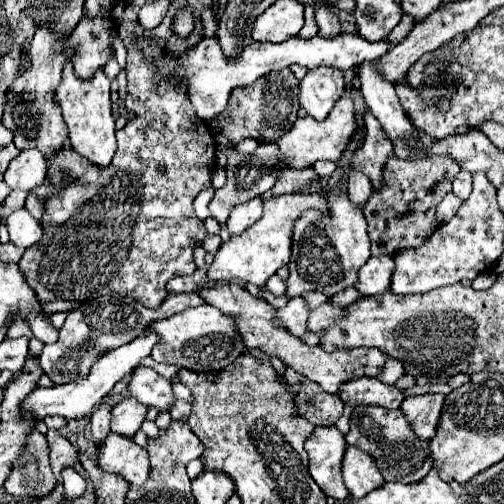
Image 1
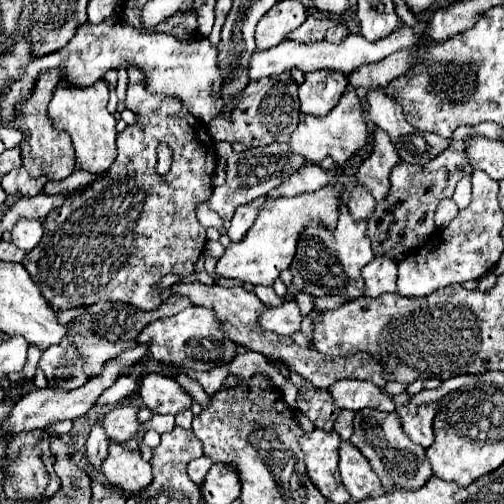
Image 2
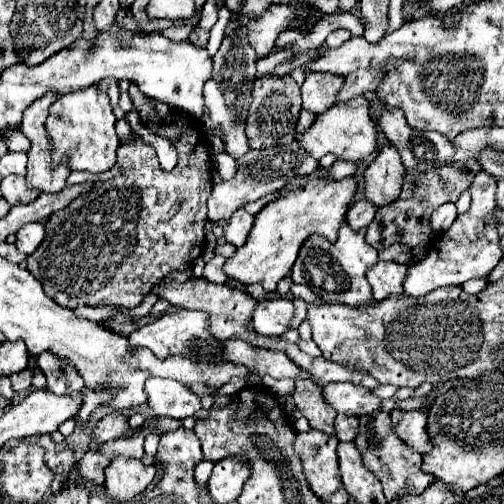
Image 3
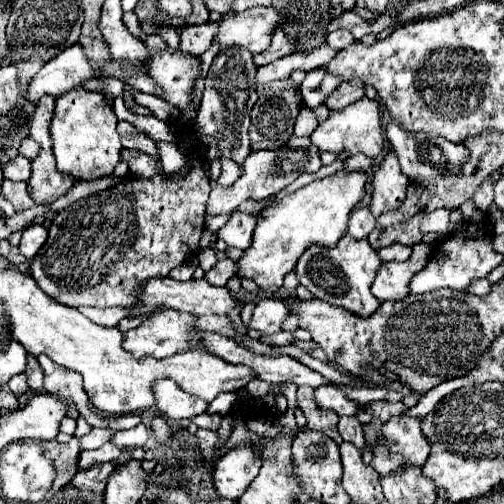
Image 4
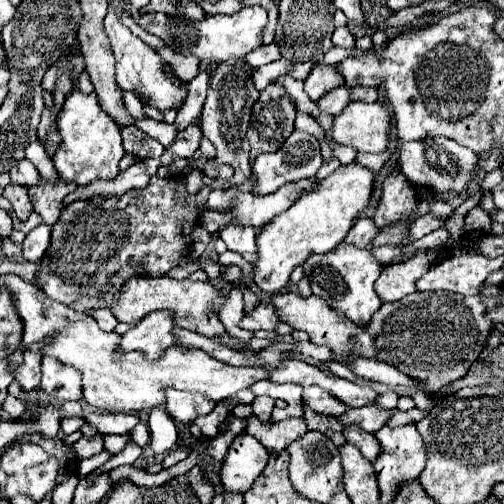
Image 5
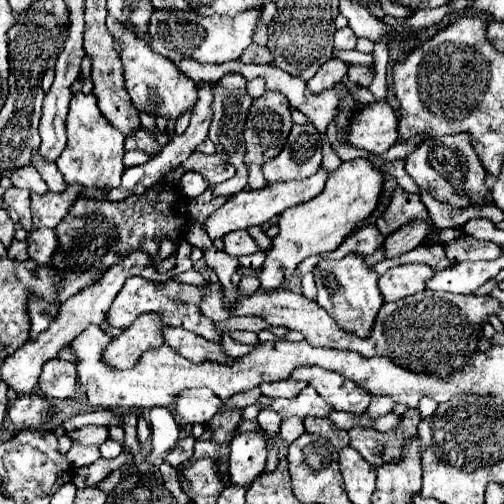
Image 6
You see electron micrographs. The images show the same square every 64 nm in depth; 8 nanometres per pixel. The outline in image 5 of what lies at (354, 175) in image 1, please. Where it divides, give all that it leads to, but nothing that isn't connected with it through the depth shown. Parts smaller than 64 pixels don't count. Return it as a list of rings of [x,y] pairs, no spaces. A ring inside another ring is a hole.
[[[358,218],[356,224],[352,226],[352,230],[348,232],[348,236],[344,238],[346,244],[352,244],[356,248],[364,248],[370,250],[372,248],[372,240],[376,238],[378,228],[370,218]]]

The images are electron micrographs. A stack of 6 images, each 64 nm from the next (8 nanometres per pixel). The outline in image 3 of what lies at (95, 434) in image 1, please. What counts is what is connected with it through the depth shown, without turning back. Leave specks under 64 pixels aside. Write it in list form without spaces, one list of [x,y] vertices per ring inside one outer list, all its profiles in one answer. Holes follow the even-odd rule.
[[[90,444],[86,456],[78,462],[78,474],[82,480],[92,482],[94,486],[100,486],[104,482],[104,470],[110,460],[106,456],[100,456],[96,452],[96,448],[98,448],[98,444]]]

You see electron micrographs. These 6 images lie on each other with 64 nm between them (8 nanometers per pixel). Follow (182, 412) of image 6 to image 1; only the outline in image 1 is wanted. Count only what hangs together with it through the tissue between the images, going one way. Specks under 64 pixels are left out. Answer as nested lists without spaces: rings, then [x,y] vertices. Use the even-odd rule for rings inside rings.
[[[138,368],[128,390],[138,402],[146,406],[154,406],[158,408],[158,412],[170,412],[176,400],[172,392],[172,382],[162,378],[150,368]]]

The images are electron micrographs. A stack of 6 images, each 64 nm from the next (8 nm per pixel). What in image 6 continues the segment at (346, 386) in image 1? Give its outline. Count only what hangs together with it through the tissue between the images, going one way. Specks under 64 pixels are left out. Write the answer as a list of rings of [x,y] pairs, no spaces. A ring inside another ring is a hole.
[[[306,386],[296,398],[289,400],[278,398],[270,402],[270,408],[274,412],[278,412],[282,418],[290,418],[290,416],[298,416],[300,420],[308,418],[308,416],[328,416],[332,412],[332,408],[328,408],[328,404],[324,404],[322,396],[316,396],[316,390],[312,386]]]

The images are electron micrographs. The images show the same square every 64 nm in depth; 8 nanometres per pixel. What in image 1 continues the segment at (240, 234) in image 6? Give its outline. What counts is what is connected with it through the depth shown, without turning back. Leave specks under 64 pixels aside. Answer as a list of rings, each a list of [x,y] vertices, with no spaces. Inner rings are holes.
[[[252,198],[246,204],[240,204],[232,210],[228,218],[228,232],[230,236],[242,234],[246,228],[250,228],[258,218],[262,216],[262,198]]]

